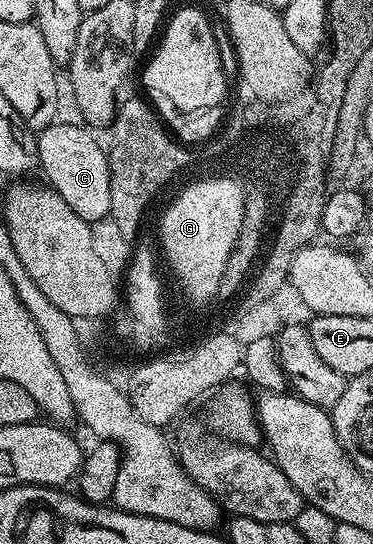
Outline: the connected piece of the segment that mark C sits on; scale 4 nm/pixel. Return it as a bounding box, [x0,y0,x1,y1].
[38,121,110,223]

